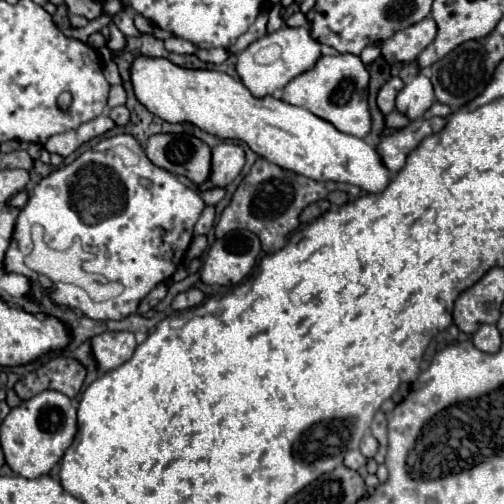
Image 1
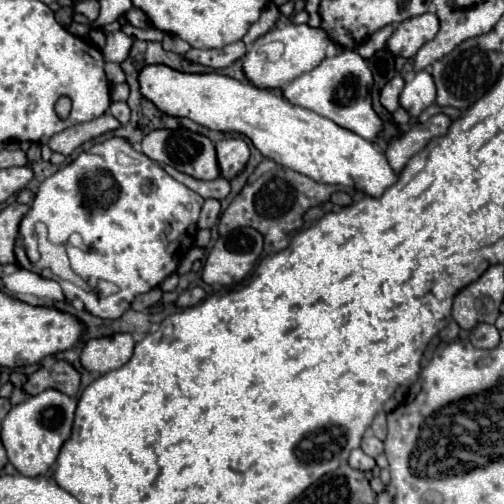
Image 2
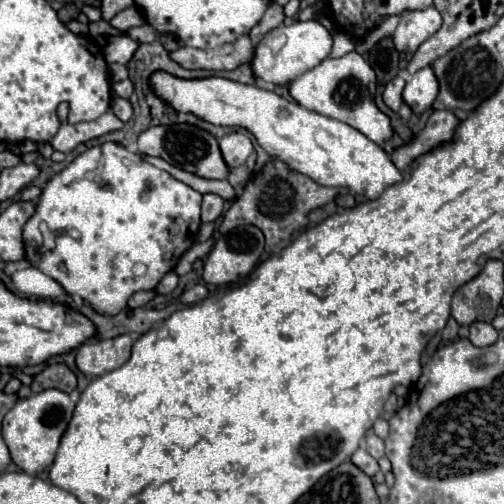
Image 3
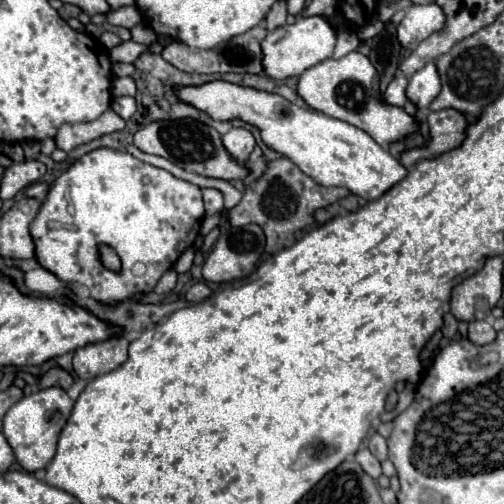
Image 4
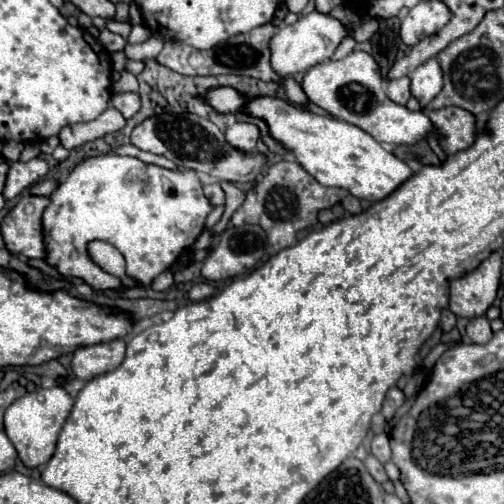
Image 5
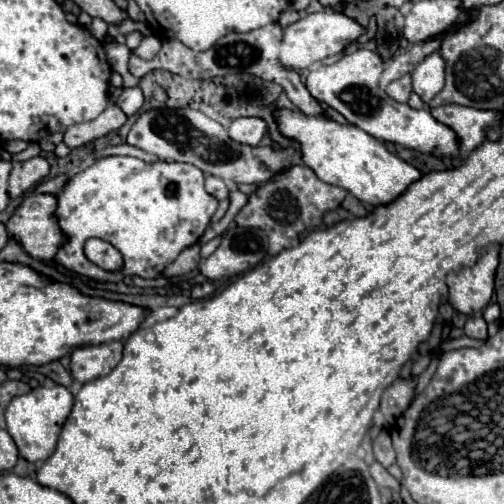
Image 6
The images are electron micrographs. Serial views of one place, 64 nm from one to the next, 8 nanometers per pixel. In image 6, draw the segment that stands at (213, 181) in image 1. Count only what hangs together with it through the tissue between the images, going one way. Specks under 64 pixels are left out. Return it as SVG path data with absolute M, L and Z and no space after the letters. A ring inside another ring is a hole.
M236 118L228 126L228 136L234 142L246 144L246 146L258 146L264 132L266 132L266 124L260 118Z

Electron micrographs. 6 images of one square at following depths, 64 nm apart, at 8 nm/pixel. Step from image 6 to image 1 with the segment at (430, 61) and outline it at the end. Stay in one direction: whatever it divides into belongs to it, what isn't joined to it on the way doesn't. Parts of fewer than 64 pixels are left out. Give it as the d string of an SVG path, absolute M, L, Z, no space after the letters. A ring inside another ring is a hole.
M418 74L410 84L406 84L396 96L396 110L404 114L408 120L422 118L424 112L434 102L434 90L426 76Z

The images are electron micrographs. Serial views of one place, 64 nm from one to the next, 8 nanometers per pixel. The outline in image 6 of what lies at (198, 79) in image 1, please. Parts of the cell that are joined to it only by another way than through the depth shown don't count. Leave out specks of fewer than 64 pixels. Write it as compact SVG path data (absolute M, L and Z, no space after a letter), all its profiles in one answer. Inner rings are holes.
M278 108L272 116L282 136L300 142L304 166L308 166L322 182L340 186L370 206L392 202L408 188L408 184L420 178L420 170L394 156L380 140L352 124L340 124L324 116L306 116L300 110L288 108Z

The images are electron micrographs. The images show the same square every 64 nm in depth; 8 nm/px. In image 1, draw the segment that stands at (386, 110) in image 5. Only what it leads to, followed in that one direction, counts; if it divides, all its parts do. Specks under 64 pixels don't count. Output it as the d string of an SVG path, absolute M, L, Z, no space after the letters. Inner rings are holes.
M334 54L334 56L320 56L314 68L290 80L284 86L280 100L310 110L312 114L330 122L336 130L344 134L364 138L372 124L368 112L366 88L368 88L368 70L362 64L362 60L352 54Z

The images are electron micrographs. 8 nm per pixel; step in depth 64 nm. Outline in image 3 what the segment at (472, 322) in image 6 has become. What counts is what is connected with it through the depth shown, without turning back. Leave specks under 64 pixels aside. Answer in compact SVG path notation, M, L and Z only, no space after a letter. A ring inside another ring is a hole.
M476 322L470 326L470 342L474 346L492 346L498 340L498 330L488 322Z

